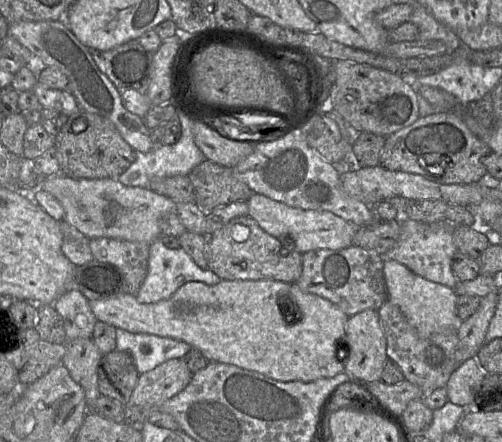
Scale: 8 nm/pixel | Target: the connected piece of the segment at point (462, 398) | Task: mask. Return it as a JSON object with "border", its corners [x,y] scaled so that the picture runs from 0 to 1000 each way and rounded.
{"border":[[[948,808],[930,812],[912,826],[888,869],[892,907],[912,919],[942,914],[968,851]]]}

